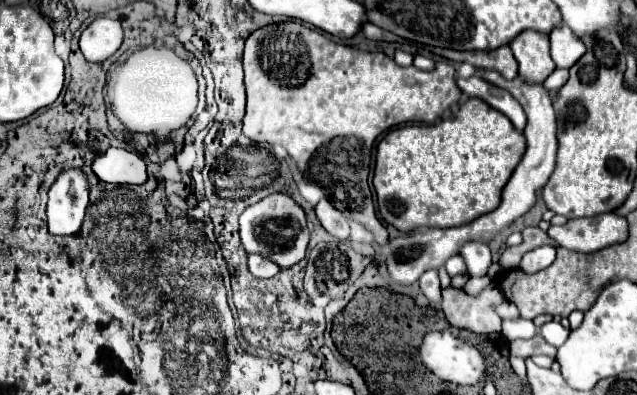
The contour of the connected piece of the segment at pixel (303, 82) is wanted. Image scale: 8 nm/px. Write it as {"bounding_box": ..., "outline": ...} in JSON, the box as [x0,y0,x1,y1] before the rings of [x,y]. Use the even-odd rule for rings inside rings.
{"bounding_box":[242,21,460,245],"outline":[[[300,21],[268,25],[256,29],[246,39],[244,83],[248,103],[242,133],[254,143],[282,145],[296,161],[298,169],[324,189],[330,203],[348,219],[362,223],[380,245],[388,243],[388,231],[376,217],[368,185],[374,141],[380,133],[400,123],[436,123],[444,109],[460,99],[460,89],[454,81],[454,67],[450,63],[438,63],[434,71],[400,67],[384,53],[366,53],[340,45]]]}

